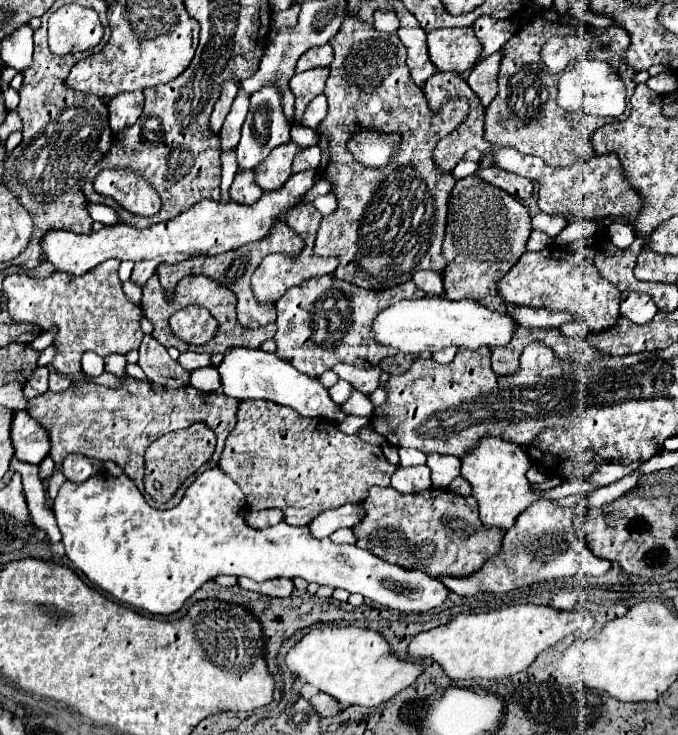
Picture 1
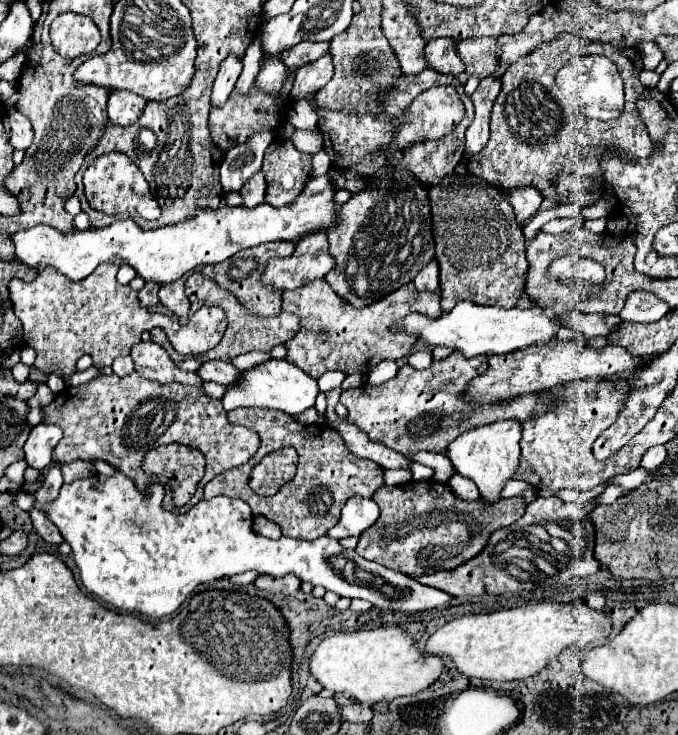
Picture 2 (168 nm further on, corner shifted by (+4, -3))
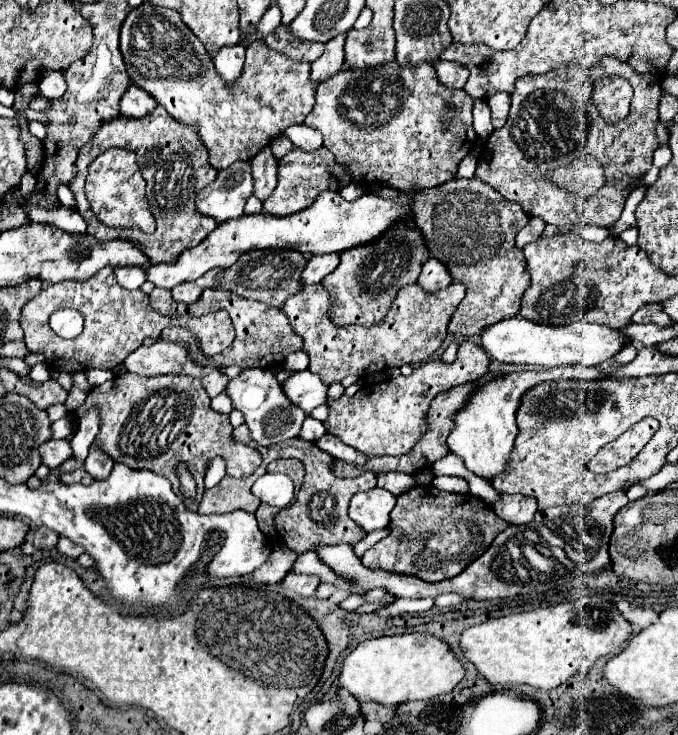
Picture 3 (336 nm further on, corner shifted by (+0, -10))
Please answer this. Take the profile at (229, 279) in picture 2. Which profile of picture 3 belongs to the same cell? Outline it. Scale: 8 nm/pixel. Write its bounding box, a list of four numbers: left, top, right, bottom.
[173,248,307,308]

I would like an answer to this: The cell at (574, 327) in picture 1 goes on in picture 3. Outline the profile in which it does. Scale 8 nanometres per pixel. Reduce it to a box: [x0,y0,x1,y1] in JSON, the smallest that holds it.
[614,343,637,365]

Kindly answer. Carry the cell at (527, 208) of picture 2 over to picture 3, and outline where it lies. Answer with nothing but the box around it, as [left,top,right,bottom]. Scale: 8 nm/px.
[517,218,545,248]

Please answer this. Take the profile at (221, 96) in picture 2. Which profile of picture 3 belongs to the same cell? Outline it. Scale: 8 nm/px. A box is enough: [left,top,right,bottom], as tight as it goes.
[213,44,245,84]

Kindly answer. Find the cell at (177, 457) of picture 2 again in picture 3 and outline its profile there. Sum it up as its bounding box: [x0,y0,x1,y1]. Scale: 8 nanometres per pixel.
[179,464,195,498]

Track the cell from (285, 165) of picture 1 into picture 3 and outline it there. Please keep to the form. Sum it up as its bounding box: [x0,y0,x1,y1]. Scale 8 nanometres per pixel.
[263,148,351,216]

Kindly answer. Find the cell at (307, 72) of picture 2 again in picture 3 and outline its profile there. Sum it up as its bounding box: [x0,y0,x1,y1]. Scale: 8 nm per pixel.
[311,34,347,82]

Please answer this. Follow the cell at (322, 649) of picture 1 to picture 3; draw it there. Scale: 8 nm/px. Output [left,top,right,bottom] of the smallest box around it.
[339,634,465,706]

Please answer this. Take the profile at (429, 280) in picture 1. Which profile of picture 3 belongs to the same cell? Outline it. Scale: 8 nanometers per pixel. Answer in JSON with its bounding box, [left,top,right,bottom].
[417,258,453,292]

